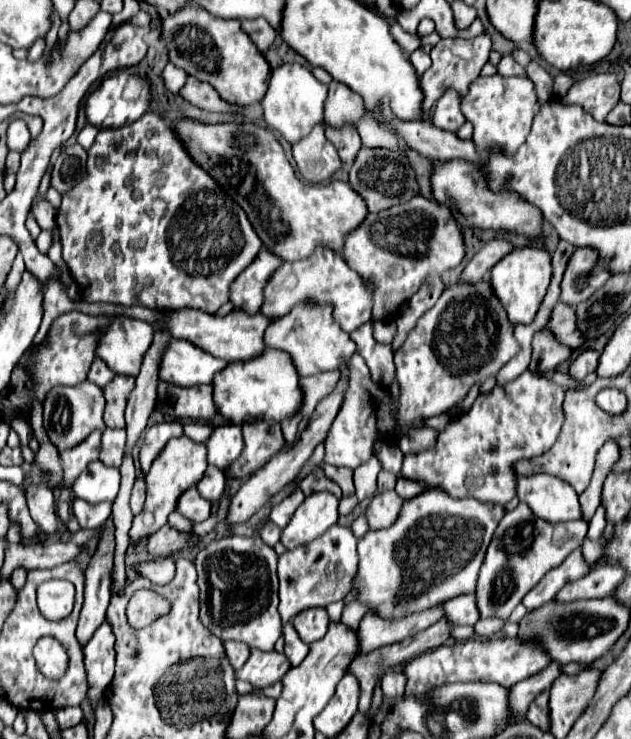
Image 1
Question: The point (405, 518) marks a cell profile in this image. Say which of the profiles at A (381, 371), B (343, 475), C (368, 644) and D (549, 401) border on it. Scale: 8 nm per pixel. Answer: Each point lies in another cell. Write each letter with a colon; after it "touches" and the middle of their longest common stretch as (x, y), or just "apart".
A: apart
B: apart
C: touches (404, 615)
D: touches (467, 496)

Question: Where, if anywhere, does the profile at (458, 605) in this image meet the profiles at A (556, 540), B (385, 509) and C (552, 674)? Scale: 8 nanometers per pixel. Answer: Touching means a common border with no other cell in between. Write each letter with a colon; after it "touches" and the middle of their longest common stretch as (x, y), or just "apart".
A: touches (477, 605)
B: apart
C: apart

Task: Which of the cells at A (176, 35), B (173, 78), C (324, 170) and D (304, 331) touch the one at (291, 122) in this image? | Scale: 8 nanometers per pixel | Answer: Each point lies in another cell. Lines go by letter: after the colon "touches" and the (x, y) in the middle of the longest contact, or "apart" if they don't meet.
A: touches (267, 85)
B: apart
C: touches (307, 134)
D: apart

